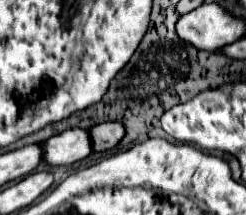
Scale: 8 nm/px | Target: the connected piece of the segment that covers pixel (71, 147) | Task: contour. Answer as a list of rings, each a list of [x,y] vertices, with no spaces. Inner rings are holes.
[[[67,129],[39,143],[43,151],[43,163],[59,167],[73,165],[75,161],[85,159],[91,153],[91,141],[87,135],[87,129]]]

